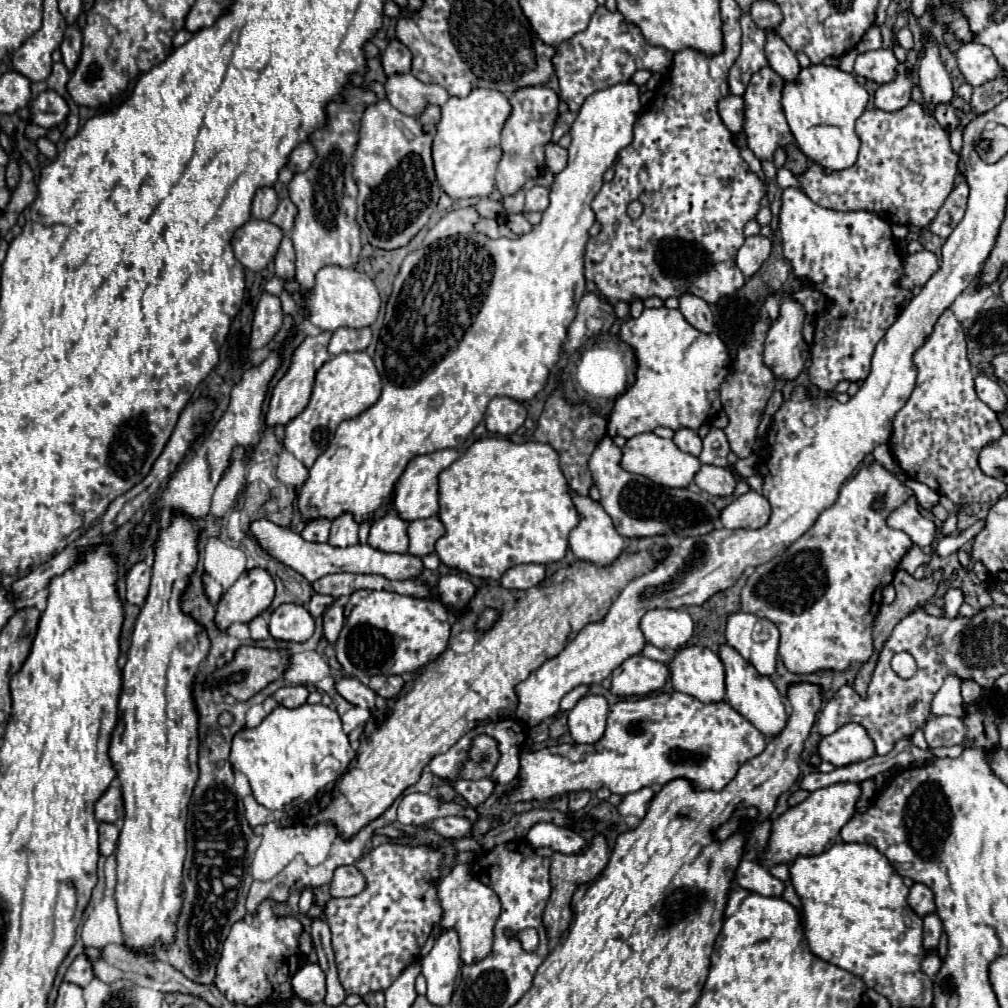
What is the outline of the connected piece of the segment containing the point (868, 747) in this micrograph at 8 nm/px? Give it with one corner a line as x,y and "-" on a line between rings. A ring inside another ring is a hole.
850,722
840,726
834,734
824,736
818,744
818,754
822,760
832,762
834,766
846,766
872,758
876,750
864,726

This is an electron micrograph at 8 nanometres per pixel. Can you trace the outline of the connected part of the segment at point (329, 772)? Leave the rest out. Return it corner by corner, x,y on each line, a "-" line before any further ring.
308,702
298,708
276,706
258,726
238,730
232,738
232,752
230,752
232,770
242,772
250,780
256,802
260,802
268,810
284,810
290,802
310,800
320,788
324,788
326,784
334,782
340,774
344,774
352,758
354,750
350,748
348,736
342,730
338,712
324,704
308,704

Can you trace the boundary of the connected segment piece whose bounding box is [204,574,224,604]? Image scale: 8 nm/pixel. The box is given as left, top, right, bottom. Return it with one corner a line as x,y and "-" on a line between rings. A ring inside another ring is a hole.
204,574
204,586
206,586
206,594
212,598
212,602
218,604
218,600
220,600
222,594
224,594
224,588
222,588
214,578
210,578
208,574

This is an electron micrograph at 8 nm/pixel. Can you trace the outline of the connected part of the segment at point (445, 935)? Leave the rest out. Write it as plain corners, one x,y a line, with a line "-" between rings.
444,930
434,948
422,958
422,974
428,984
426,998
436,1006
446,1006
452,998
460,970
460,944
456,930

